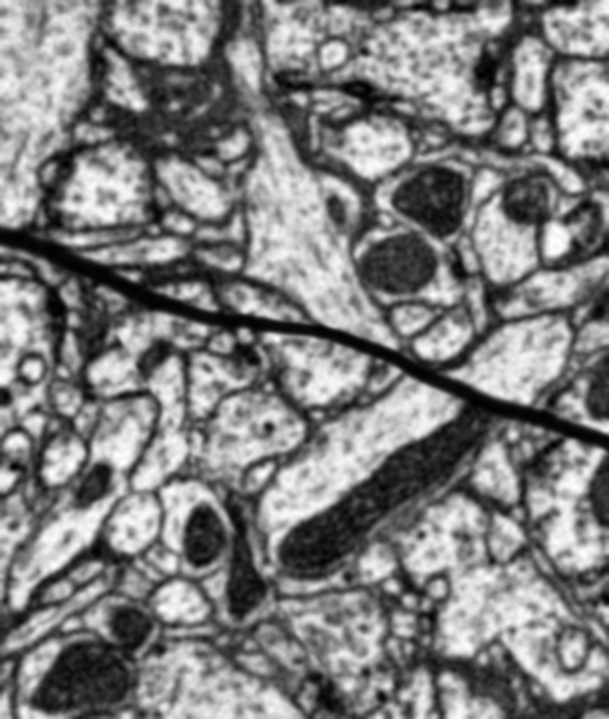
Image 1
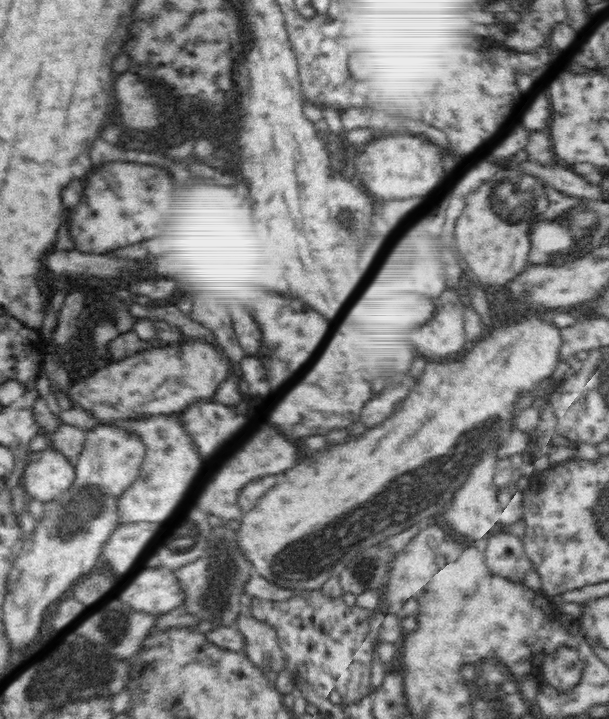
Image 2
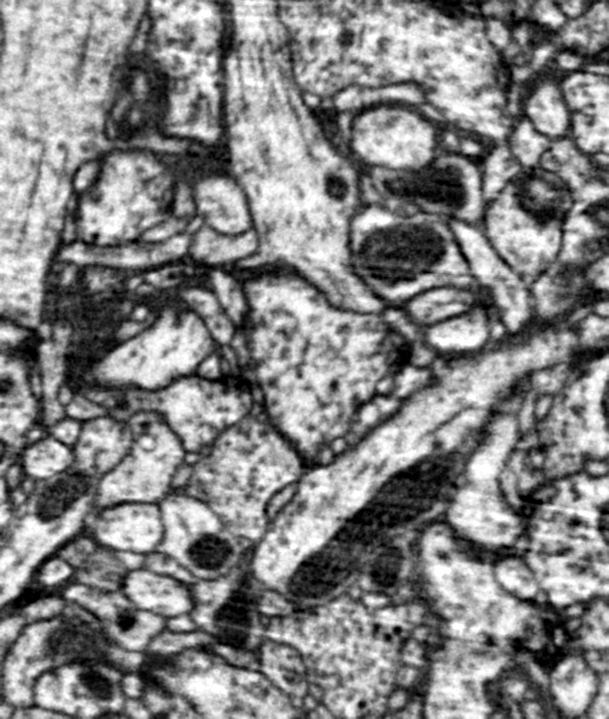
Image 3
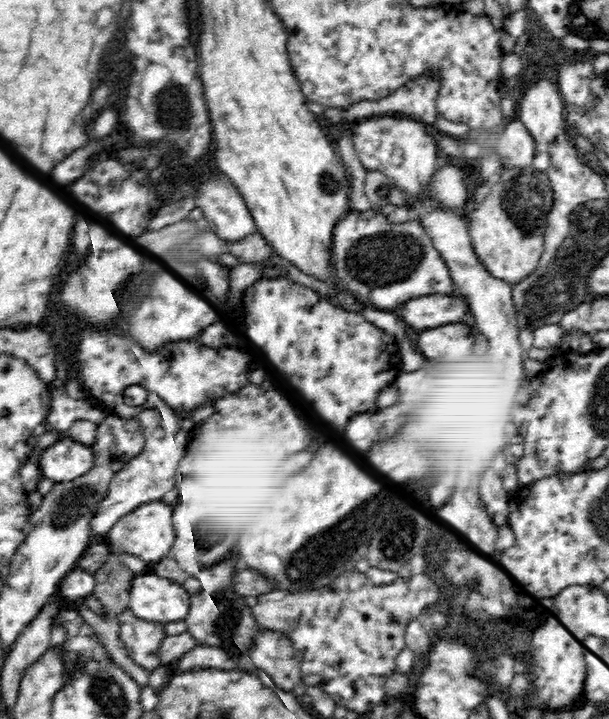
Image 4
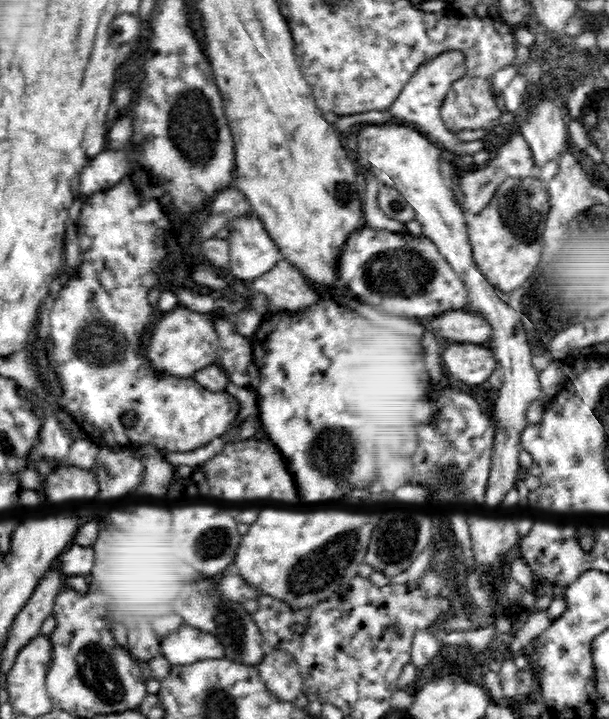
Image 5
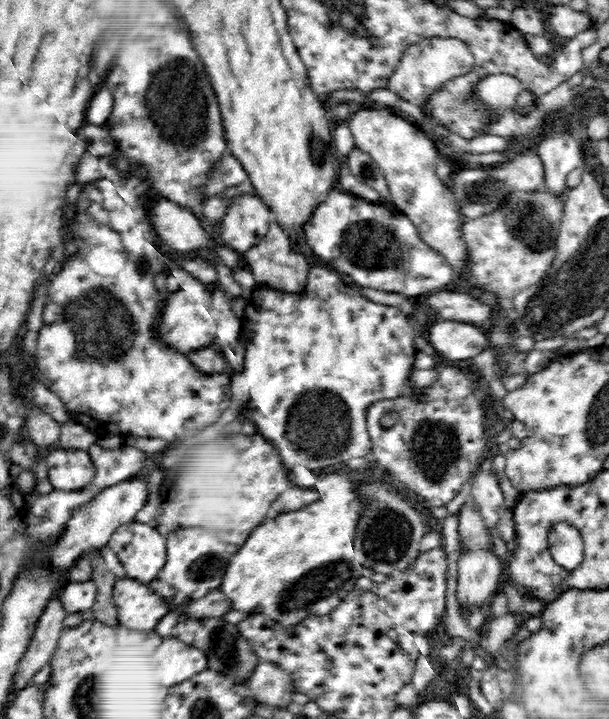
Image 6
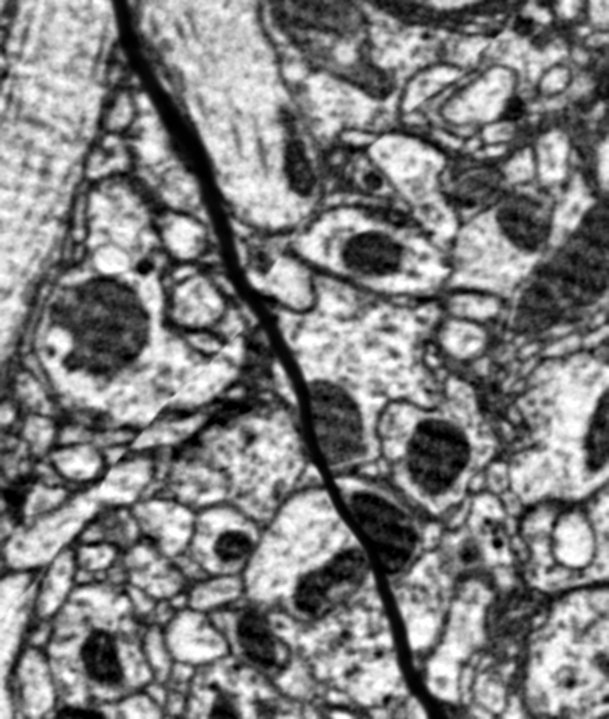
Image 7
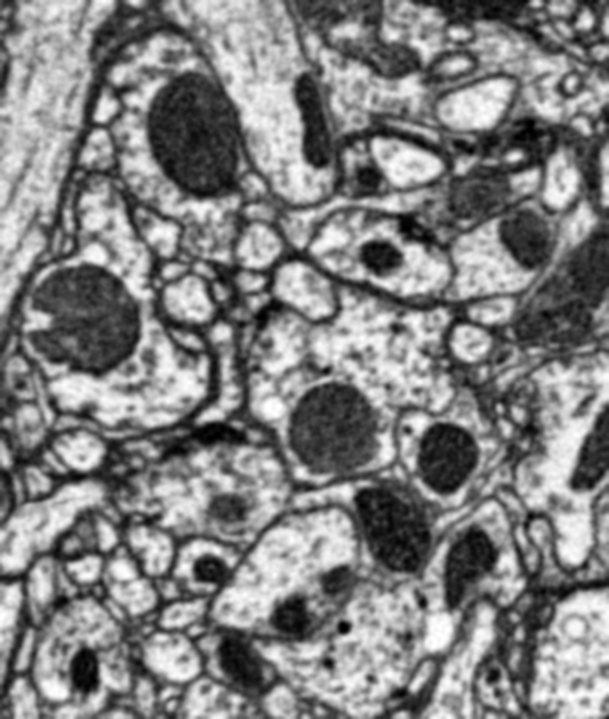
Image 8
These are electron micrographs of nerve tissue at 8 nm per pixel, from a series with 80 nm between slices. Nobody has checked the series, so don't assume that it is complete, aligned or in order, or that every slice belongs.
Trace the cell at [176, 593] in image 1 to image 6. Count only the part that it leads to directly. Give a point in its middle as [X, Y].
[137, 608]

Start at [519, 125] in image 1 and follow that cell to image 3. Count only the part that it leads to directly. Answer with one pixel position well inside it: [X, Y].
[526, 145]

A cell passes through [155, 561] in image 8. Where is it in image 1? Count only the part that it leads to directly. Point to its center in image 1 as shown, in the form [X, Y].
[135, 525]

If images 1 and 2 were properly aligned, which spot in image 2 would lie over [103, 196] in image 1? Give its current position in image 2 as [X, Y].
[120, 216]

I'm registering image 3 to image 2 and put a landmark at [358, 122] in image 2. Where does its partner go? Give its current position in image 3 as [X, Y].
[343, 96]

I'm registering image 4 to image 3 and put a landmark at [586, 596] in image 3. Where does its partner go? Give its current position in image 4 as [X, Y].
[565, 588]

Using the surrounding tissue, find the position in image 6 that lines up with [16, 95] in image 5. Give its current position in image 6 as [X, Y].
[10, 92]

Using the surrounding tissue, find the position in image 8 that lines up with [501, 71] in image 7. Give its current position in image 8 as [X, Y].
[512, 77]

